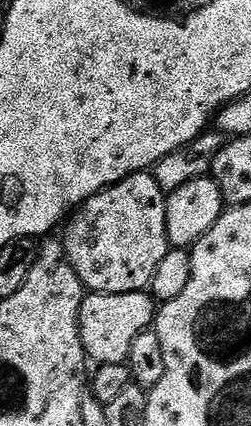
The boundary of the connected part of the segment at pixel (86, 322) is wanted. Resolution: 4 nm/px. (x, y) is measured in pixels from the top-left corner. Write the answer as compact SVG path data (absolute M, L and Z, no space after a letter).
M146 291L136 293L116 293L115 295L87 294L78 310L80 341L87 356L95 359L95 364L125 363L132 349L132 341L140 333L151 330L156 318L156 303Z

